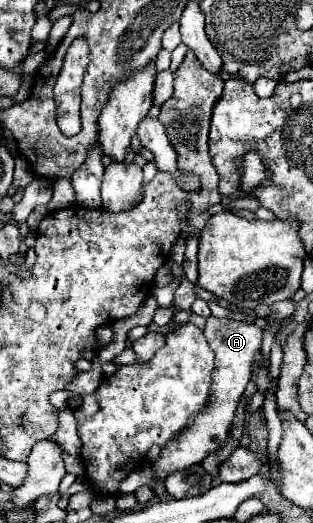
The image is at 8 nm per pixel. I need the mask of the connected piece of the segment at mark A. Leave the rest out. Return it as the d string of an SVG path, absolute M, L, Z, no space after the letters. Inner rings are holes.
M209 316L203 328L203 334L209 342L209 346L215 352L215 370L213 370L213 382L211 382L211 396L209 396L209 404L203 412L199 412L191 424L187 426L187 430L173 440L171 444L167 444L161 450L161 456L157 462L153 462L153 470L157 478L169 476L177 470L185 470L193 464L199 464L207 454L215 452L217 448L221 448L225 444L225 438L229 434L229 426L233 422L239 398L245 392L245 386L251 378L251 368L253 368L253 358L261 348L261 338L263 332L261 328L257 328L251 322L239 322L233 318L215 318Z

